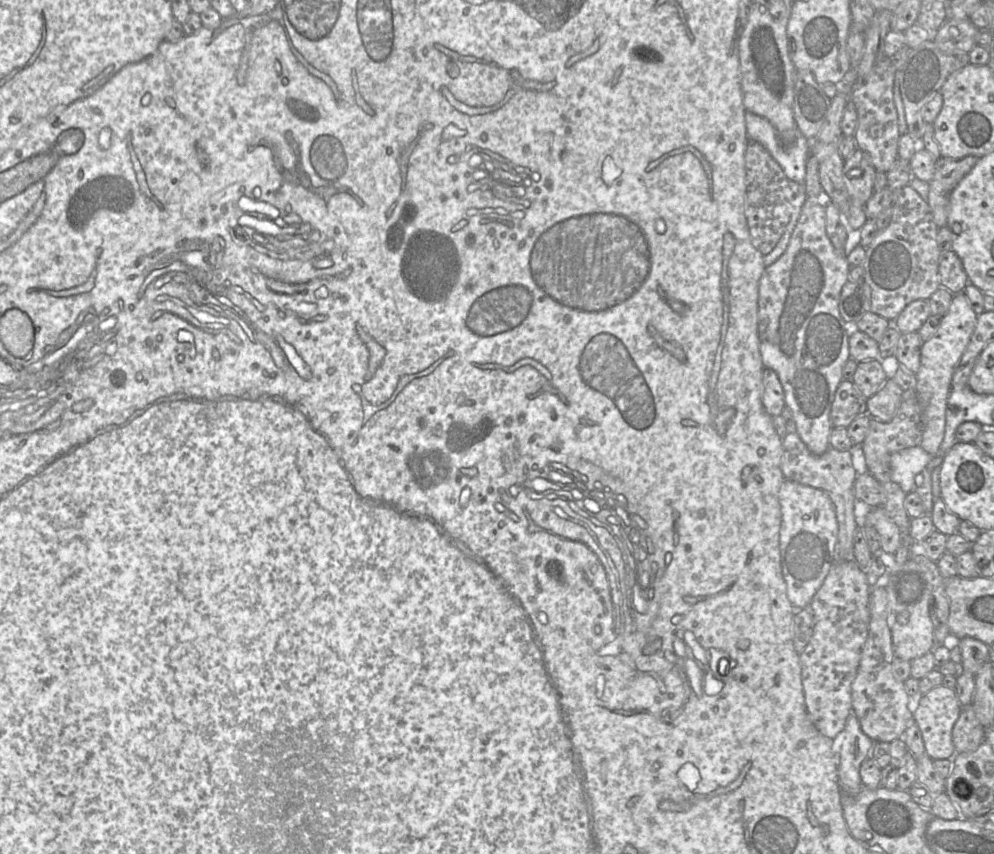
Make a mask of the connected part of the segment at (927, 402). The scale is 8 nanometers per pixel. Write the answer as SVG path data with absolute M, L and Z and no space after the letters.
M964 293L953 295L948 312L941 317L938 330L921 347L920 368L915 374L915 389L923 410L921 446L932 456L938 455L944 439L947 402L952 390L952 377L974 332L977 316Z

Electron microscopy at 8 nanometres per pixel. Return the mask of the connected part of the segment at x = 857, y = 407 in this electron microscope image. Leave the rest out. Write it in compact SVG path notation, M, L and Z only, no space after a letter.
M842 380L838 386L831 407L831 423L834 427L848 428L859 416L867 414L867 398L853 382Z

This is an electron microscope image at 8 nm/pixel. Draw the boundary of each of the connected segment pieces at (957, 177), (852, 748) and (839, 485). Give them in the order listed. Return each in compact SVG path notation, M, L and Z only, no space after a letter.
M966 156L959 160L940 157L936 160L933 178L928 182L927 204L938 228L946 226L951 192L978 160L975 156Z
M852 712L844 730L834 740L838 756L838 778L843 792L855 796L863 788L860 766L871 754L875 741L862 730L860 722Z
M796 431L787 433L782 439L782 447L781 470L783 476L786 480L821 489L828 494L834 504L838 522L836 559L853 559L854 538L858 529L856 502L859 502L859 500L856 499L854 492L854 484L858 473L853 466L850 450L839 451L830 446L822 455L816 455L808 449Z

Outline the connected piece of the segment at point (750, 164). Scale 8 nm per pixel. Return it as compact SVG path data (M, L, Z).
M749 141L745 151L745 172L745 218L753 246L765 256L776 246L789 220L799 217L806 190L801 184L800 191L794 195L781 166L755 141Z

